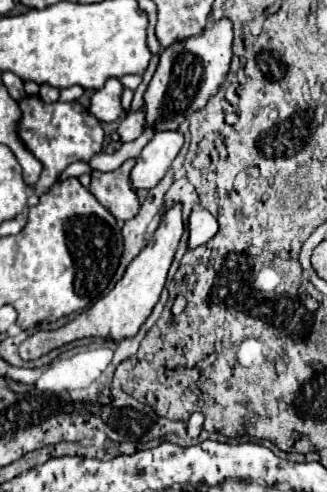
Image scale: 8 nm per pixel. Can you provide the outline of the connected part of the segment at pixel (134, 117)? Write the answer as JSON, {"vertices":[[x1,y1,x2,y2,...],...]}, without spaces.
{"vertices":[[144,108,138,112,130,112,126,120,118,126,118,134,122,142,132,142,144,132]]}

